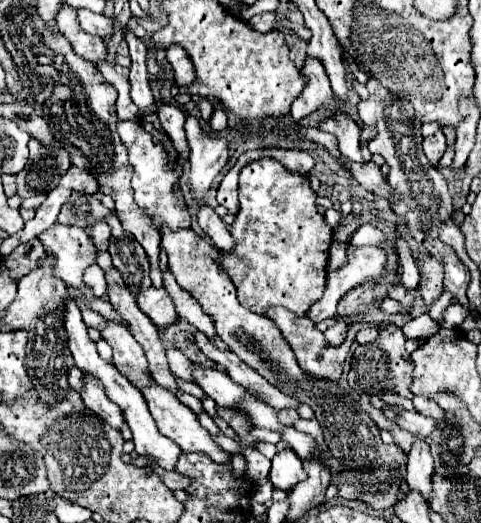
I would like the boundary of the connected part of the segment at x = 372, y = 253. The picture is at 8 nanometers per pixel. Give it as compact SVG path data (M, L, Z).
M349 246L347 256L349 256L347 266L327 274L327 286L323 298L309 308L307 318L311 318L313 322L331 318L337 310L337 302L355 286L377 284L379 280L385 278L387 254L381 248Z

